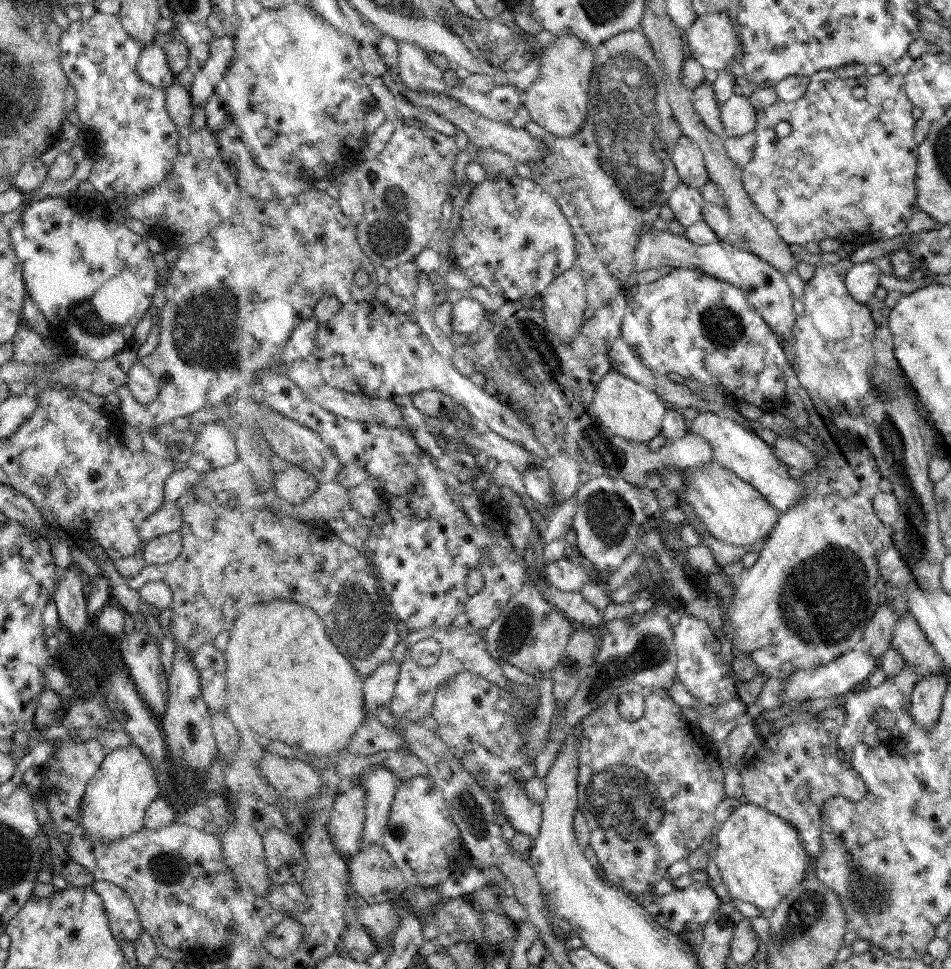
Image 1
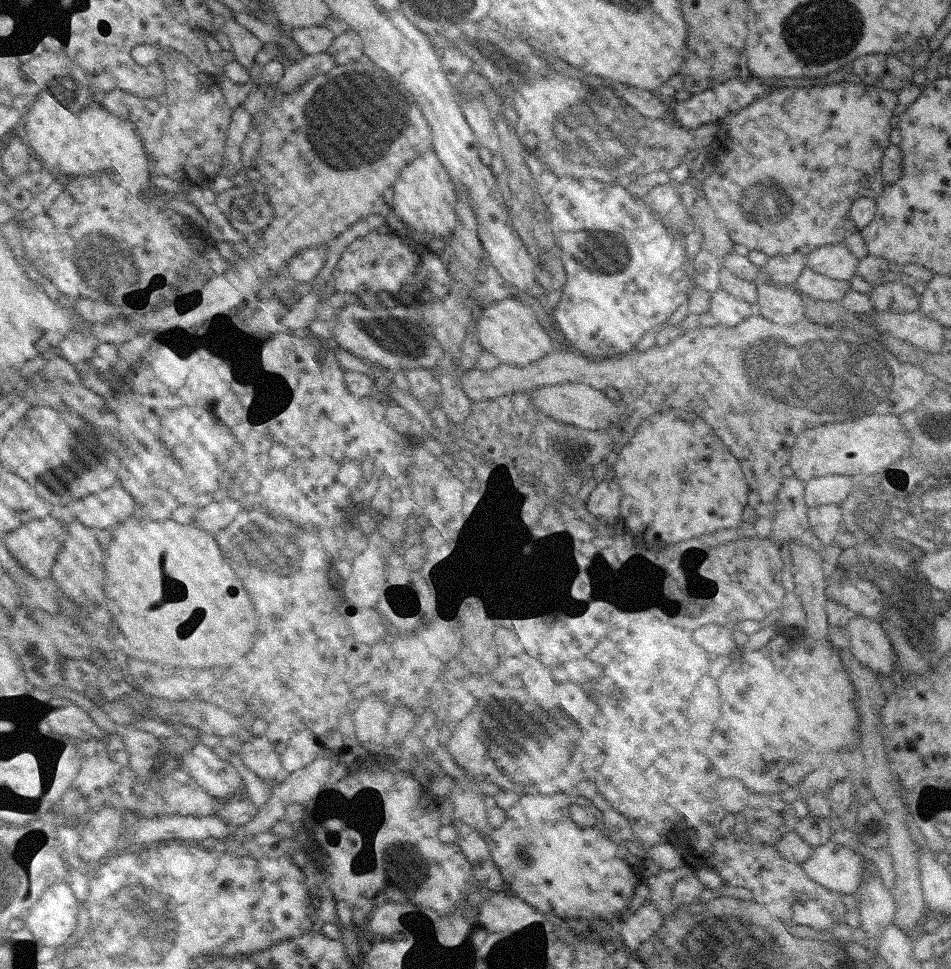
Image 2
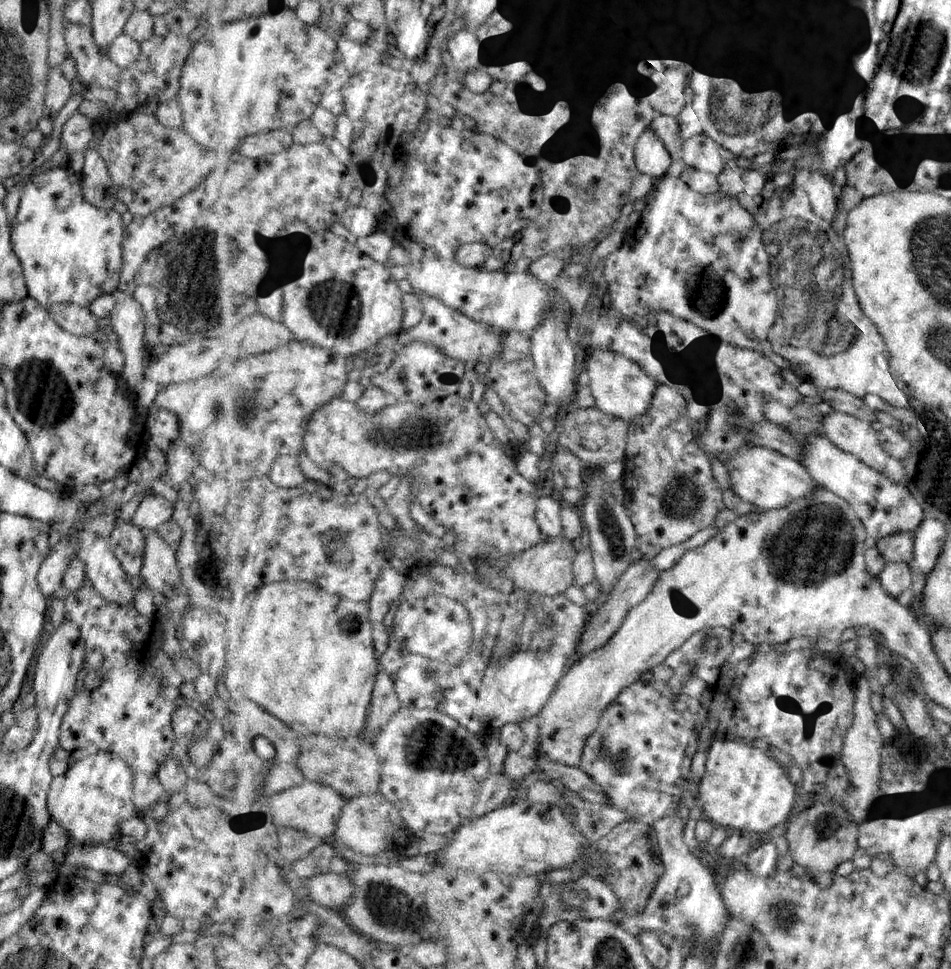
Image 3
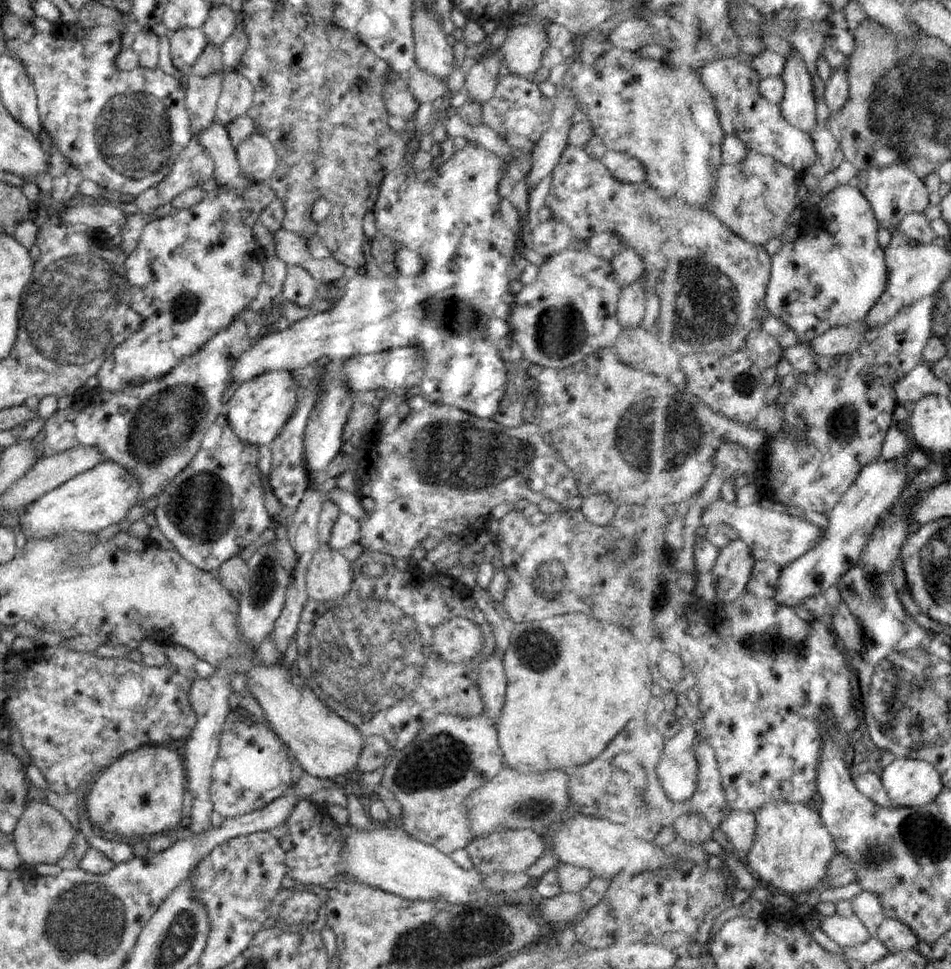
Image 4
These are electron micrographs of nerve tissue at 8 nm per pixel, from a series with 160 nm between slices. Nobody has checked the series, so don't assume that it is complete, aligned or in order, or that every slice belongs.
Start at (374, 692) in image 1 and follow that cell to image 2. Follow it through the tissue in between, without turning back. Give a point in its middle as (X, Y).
(211, 516)

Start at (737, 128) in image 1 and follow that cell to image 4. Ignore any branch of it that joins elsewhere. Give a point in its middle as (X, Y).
(184, 45)

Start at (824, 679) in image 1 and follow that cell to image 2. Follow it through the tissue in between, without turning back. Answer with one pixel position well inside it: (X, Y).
(295, 71)

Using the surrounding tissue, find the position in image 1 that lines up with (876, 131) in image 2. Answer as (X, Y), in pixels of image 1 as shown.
(875, 82)

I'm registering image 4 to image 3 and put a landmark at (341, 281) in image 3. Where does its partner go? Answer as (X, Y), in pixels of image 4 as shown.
(551, 306)

